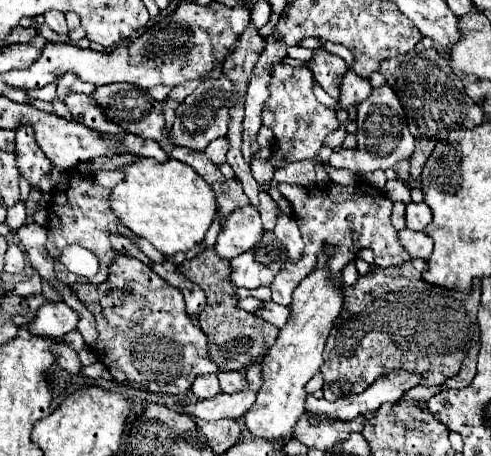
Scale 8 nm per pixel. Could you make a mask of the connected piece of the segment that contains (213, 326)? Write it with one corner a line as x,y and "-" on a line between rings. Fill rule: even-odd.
208,248
206,252
196,254
192,260
182,262
184,276
198,284
208,298
208,304
204,312
200,312
198,322
202,332
208,336
208,348
212,352
212,346
222,350
224,356
218,358
218,364
222,370
242,370
246,364
250,364
256,356
264,354
268,346
274,344
278,336
278,328
264,322
262,318
248,314
240,308
236,308
236,286
230,282
230,262
226,258
220,258
214,248
-
230,350
230,352
228,352

